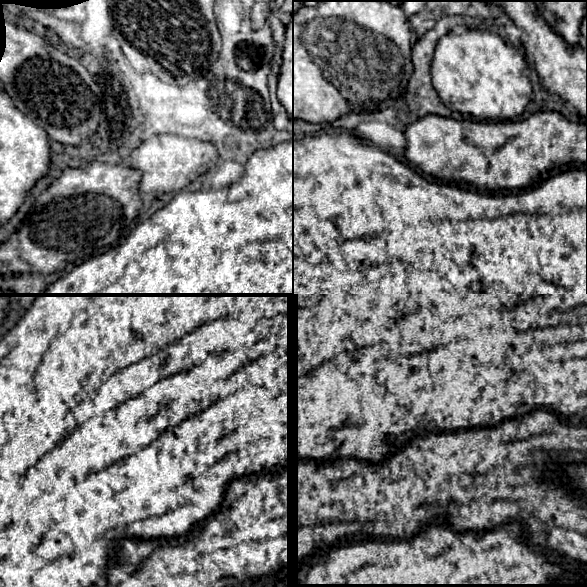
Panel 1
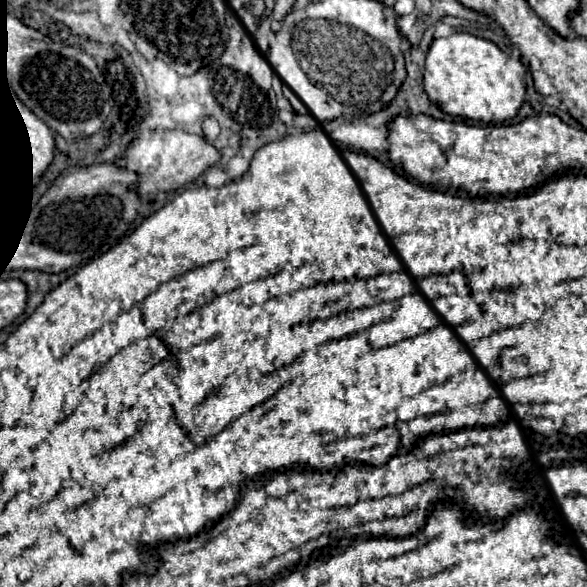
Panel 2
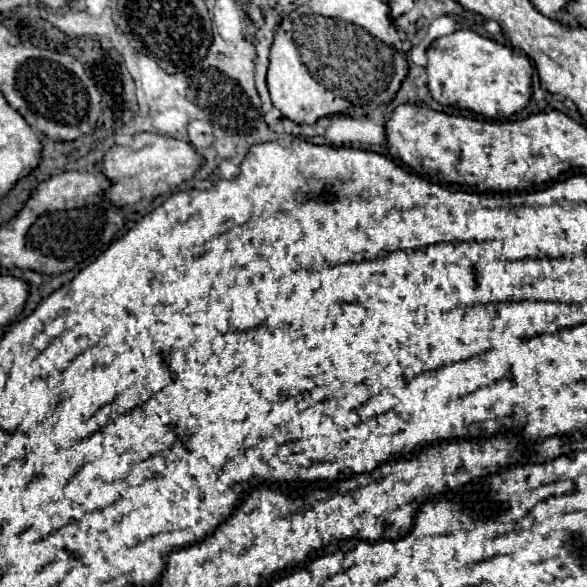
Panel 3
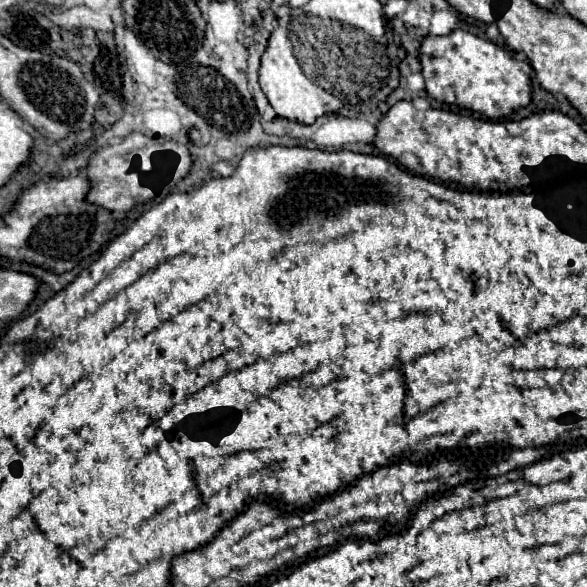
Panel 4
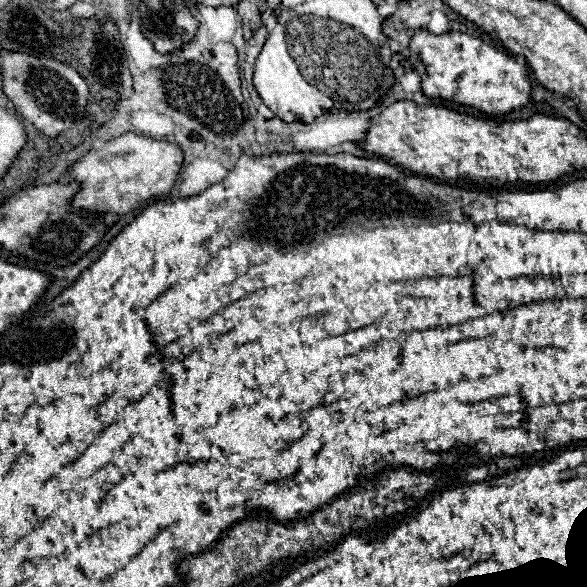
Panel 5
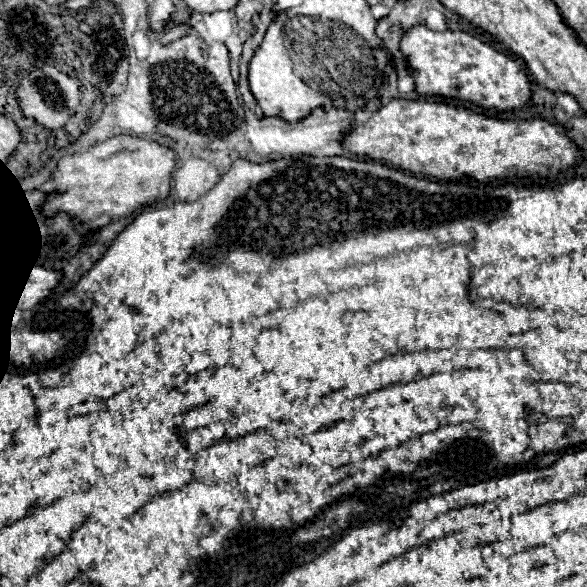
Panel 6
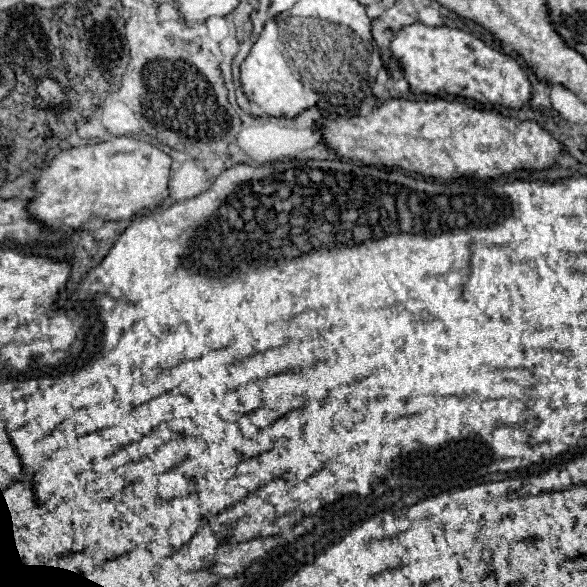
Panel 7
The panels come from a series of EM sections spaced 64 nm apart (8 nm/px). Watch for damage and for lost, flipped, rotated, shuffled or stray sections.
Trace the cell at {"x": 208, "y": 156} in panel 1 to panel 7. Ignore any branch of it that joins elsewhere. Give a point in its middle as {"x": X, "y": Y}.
{"x": 112, "y": 181}

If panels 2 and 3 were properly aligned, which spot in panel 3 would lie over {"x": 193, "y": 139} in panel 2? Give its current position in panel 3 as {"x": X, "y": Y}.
{"x": 185, "y": 144}

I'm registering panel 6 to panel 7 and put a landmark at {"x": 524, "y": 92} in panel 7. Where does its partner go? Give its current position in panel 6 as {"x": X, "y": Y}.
{"x": 524, "y": 92}

